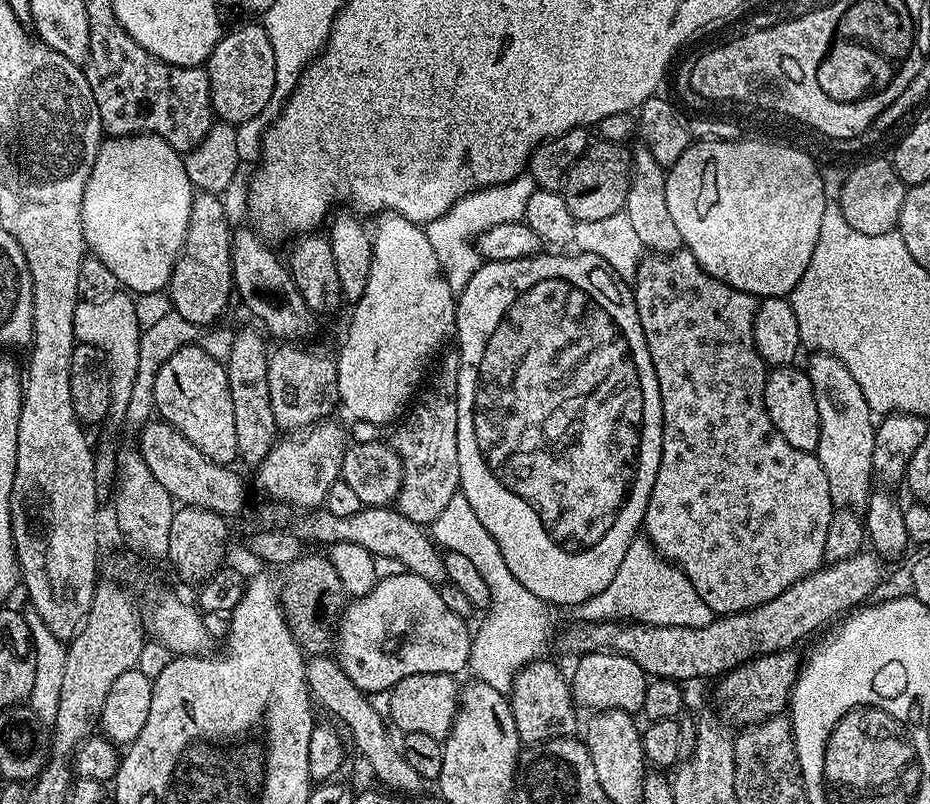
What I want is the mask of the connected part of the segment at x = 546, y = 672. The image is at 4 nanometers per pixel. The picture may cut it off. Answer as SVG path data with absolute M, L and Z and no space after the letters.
M548 659L535 660L532 664L527 664L521 668L512 678L512 690L510 693L510 703L514 714L514 726L518 726L518 734L525 745L531 746L540 743L541 740L552 740L555 736L572 736L576 728L577 705L572 698L572 689L567 675L560 673L560 668L556 664L550 664Z

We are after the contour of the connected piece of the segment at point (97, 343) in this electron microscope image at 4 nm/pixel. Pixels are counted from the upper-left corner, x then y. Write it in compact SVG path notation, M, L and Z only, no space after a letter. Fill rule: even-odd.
M127 291L115 292L110 298L81 300L74 310L74 334L77 341L98 349L108 364L110 378L110 410L108 420L118 426L124 424L126 406L138 367L139 338L142 329L156 325L166 314L173 312L172 299L167 291L142 292L133 299ZM132 300L136 300L136 304Z

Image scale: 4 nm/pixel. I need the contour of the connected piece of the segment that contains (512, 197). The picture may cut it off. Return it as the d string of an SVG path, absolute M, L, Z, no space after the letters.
M527 174L518 175L505 184L479 188L476 192L458 198L454 206L442 214L442 218L434 218L434 222L424 228L426 238L430 238L430 247L438 258L438 266L453 294L466 290L466 282L470 282L470 278L474 278L480 269L482 261L476 253L476 237L492 226L502 226L502 222L523 220L526 202L530 202L530 194L537 190L534 178Z

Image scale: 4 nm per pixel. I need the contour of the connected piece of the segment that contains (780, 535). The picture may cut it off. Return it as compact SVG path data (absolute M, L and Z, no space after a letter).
M687 250L669 252L667 254L645 255L643 259L641 259L640 265L637 266L637 274L634 283L631 285L631 289L632 296L636 299L636 309L638 310L638 318L642 322L646 346L650 350L650 358L652 359L654 370L656 371L656 377L658 378L658 390L660 391L660 401L662 402L662 418L664 419L660 465L658 466L658 474L654 478L654 486L652 487L652 493L648 499L644 523L642 525L643 531L646 533L646 539L655 546L656 551L659 552L665 560L675 562L678 567L683 570L686 574L686 578L690 578L694 590L698 590L698 598L702 598L702 602L706 602L706 606L710 606L710 610L714 614L731 614L733 612L744 612L747 608L757 608L759 604L765 604L767 600L778 598L778 594L782 594L790 585L800 583L802 578L806 578L812 572L816 572L822 567L825 563L824 547L826 546L826 530L830 526L830 518L834 511L830 498L829 483L826 482L826 475L824 470L822 470L822 466L819 465L818 457L811 452L794 450L794 446L790 446L790 442L786 442L786 438L782 438L782 434L778 434L778 430L774 430L774 426L770 422L770 414L766 414L764 387L766 386L766 378L768 377L769 369L758 354L758 350L754 346L754 338L752 337L752 326L754 324L754 318L756 317L756 305L758 303L757 297L750 295L748 292L738 290L734 286L730 286L726 282L722 282L710 274L706 274L706 270L702 270L698 266L694 254L690 254Z

